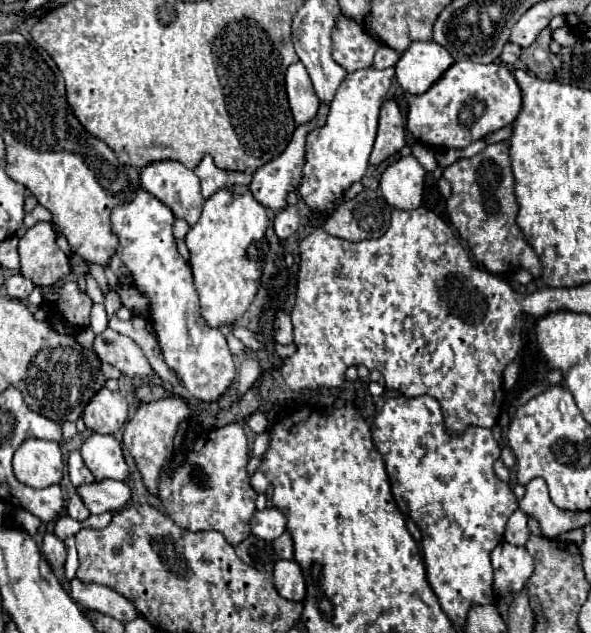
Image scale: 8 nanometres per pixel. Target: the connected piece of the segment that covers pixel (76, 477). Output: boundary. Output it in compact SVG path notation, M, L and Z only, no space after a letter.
M73 451L73 453L69 455L67 467L69 467L71 483L73 483L75 487L77 487L77 485L85 485L85 483L95 483L95 477L93 477L93 473L85 467L79 451Z

